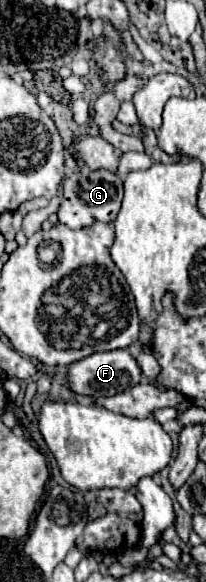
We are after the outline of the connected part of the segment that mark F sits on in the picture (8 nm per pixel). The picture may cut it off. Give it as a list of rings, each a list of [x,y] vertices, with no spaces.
[[[116,349],[110,353],[94,353],[90,357],[84,357],[82,361],[76,361],[68,369],[68,385],[74,393],[78,395],[88,395],[88,397],[110,397],[116,393],[122,393],[126,389],[132,389],[140,381],[140,367],[136,359],[132,359],[130,351],[126,349]]]

